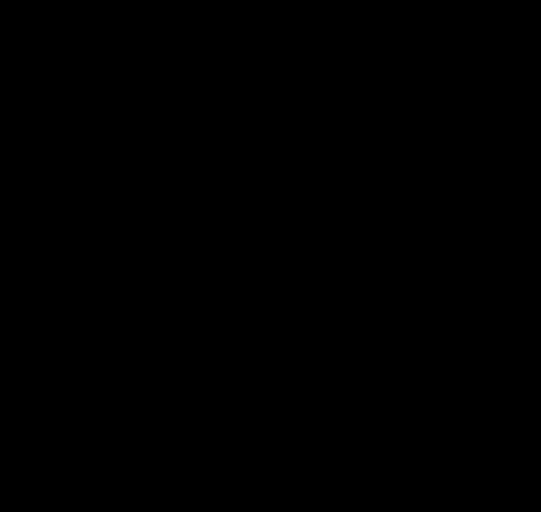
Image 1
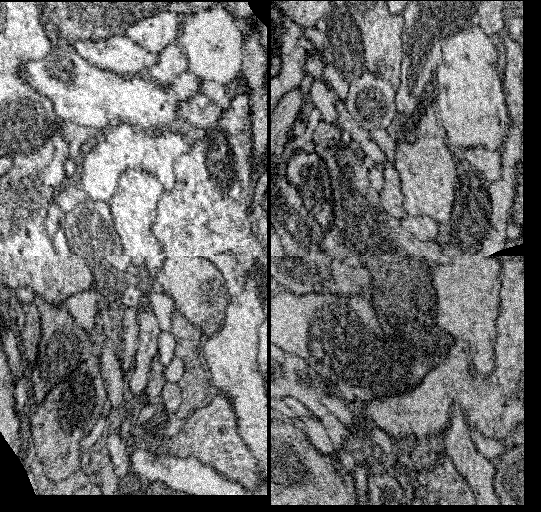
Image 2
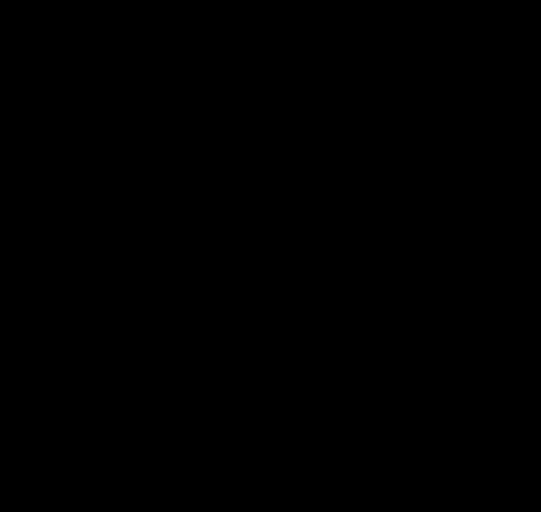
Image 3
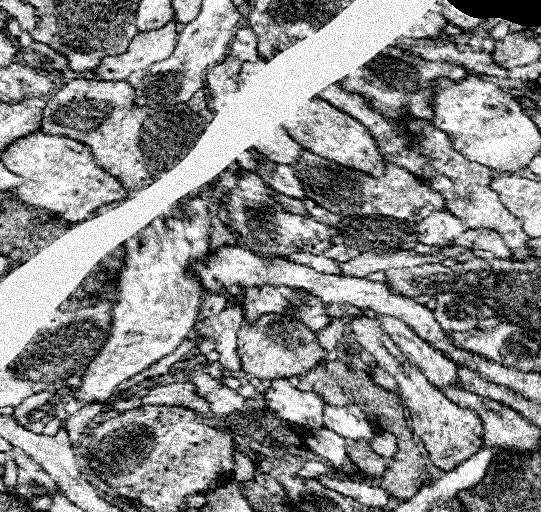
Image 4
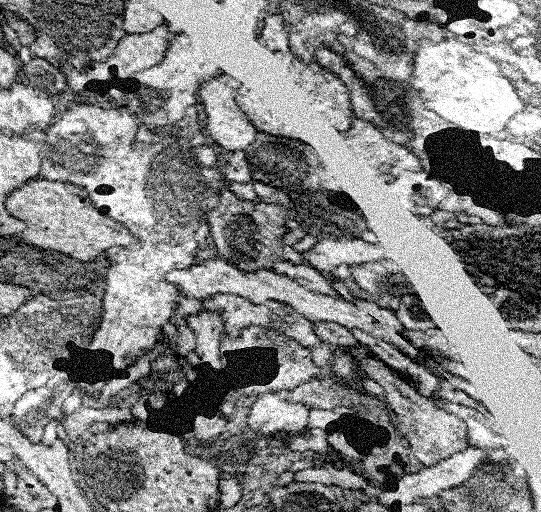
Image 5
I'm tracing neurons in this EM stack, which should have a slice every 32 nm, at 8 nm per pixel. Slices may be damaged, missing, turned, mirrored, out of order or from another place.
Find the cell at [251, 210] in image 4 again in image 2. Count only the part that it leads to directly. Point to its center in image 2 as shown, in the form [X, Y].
[10, 215]

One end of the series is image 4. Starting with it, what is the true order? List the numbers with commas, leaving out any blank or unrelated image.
4, 5, 2

